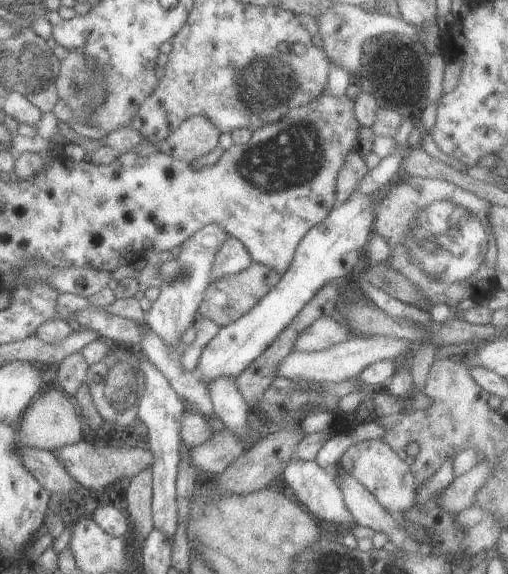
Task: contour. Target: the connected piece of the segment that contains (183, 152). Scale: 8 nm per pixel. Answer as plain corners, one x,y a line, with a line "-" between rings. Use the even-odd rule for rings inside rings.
190,116
161,140
156,149
172,158
191,162
217,146
219,135
218,128
214,128
206,116

